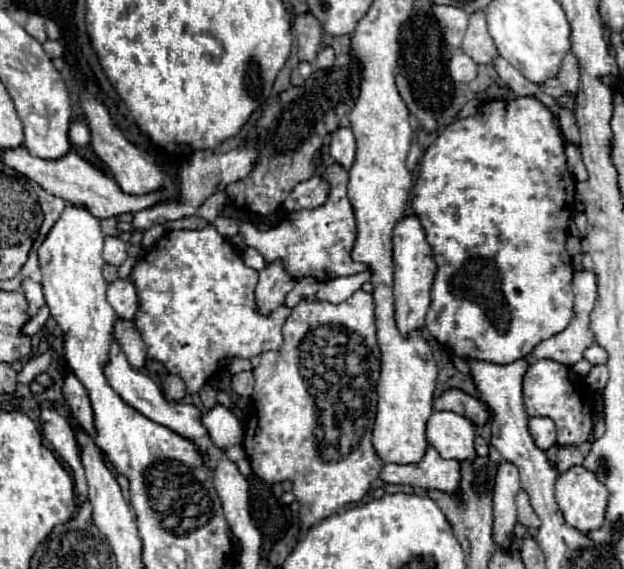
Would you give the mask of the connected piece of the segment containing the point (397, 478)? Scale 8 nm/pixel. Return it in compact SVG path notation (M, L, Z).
M433 447L427 449L423 461L419 463L383 465L379 477L385 483L401 483L411 485L415 489L439 489L449 495L453 495L461 483L459 461L439 457L439 453Z

